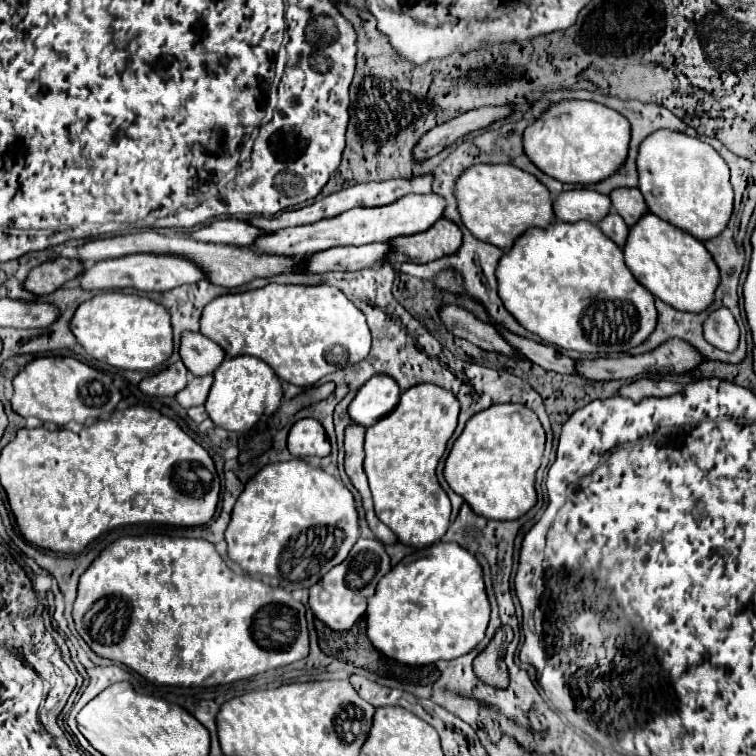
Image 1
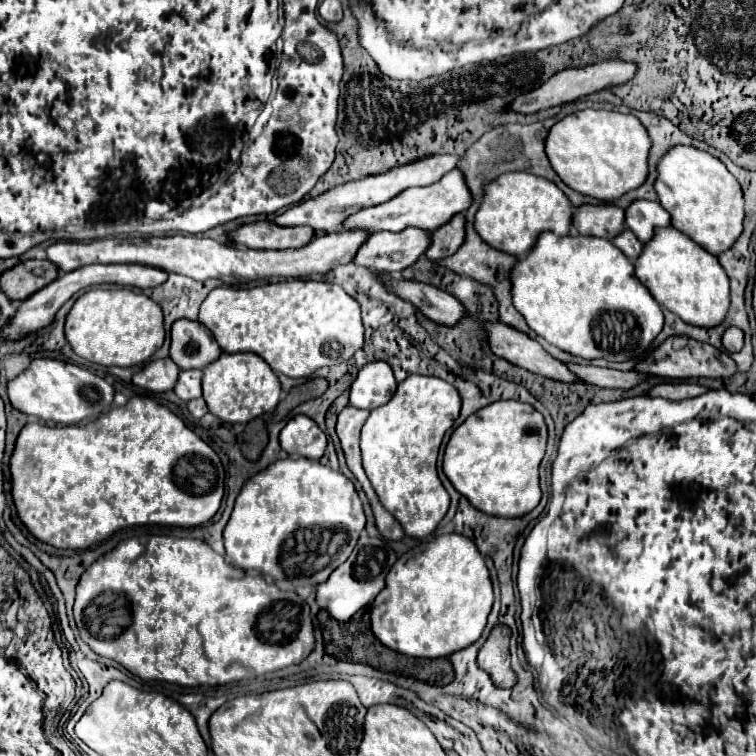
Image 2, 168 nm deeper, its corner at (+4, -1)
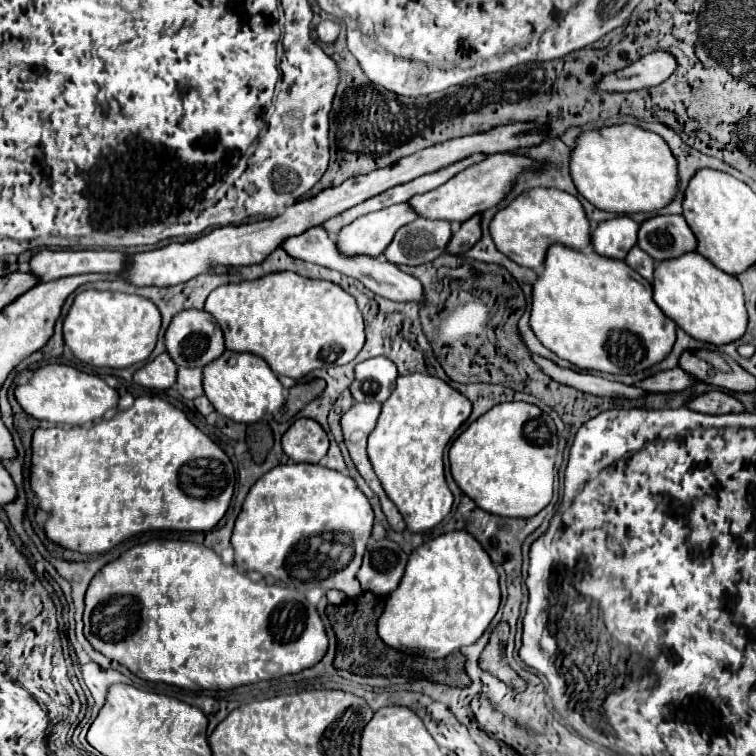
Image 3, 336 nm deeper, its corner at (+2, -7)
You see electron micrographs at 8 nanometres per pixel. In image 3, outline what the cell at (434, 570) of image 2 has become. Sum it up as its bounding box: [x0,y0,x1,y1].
[377,530,499,658]

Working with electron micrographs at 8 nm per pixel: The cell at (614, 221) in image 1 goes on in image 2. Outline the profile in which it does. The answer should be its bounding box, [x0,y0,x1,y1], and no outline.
[611,228,641,262]

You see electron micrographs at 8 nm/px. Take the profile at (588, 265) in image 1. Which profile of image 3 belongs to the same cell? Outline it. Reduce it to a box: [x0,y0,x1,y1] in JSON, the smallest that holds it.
[531,244,677,374]

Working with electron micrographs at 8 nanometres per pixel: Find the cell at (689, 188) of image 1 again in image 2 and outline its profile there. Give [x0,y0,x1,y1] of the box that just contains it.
[655,146,743,254]

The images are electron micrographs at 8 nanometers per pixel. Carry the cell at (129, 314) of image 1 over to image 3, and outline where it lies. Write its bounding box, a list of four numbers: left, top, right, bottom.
[63,290,161,368]

